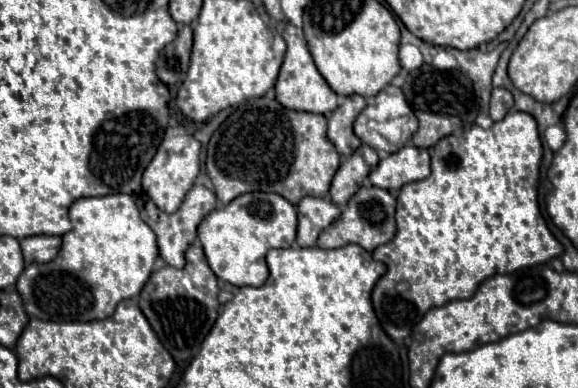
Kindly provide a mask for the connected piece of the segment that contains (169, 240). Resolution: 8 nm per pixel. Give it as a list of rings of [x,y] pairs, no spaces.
[[[192,185],[192,189],[186,193],[186,197],[184,197],[184,201],[182,201],[182,205],[180,205],[180,209],[178,211],[174,211],[174,213],[164,213],[164,211],[160,211],[156,205],[154,205],[154,201],[148,197],[148,195],[144,195],[144,193],[140,193],[140,195],[136,195],[136,205],[138,205],[138,211],[140,211],[140,215],[142,215],[142,219],[146,221],[146,225],[150,225],[150,229],[156,233],[156,237],[158,237],[158,249],[160,249],[160,257],[168,263],[168,265],[172,265],[172,267],[182,267],[186,261],[184,261],[184,253],[186,253],[186,247],[194,241],[194,237],[196,237],[196,227],[198,227],[198,223],[204,219],[204,215],[208,215],[214,207],[216,207],[216,195],[210,191],[210,189],[206,189],[204,185]]]

